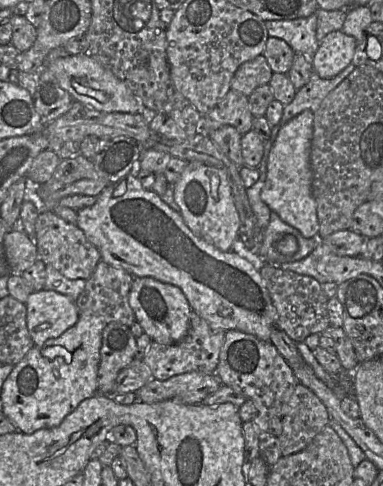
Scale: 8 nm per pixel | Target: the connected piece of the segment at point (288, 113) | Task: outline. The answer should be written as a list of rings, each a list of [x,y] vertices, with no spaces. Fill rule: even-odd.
[[[350,63],[343,71],[331,79],[322,79],[313,71],[308,83],[298,89],[293,101],[284,107],[282,118],[278,125],[280,127],[284,126],[304,110],[316,112],[326,96],[356,68]]]

